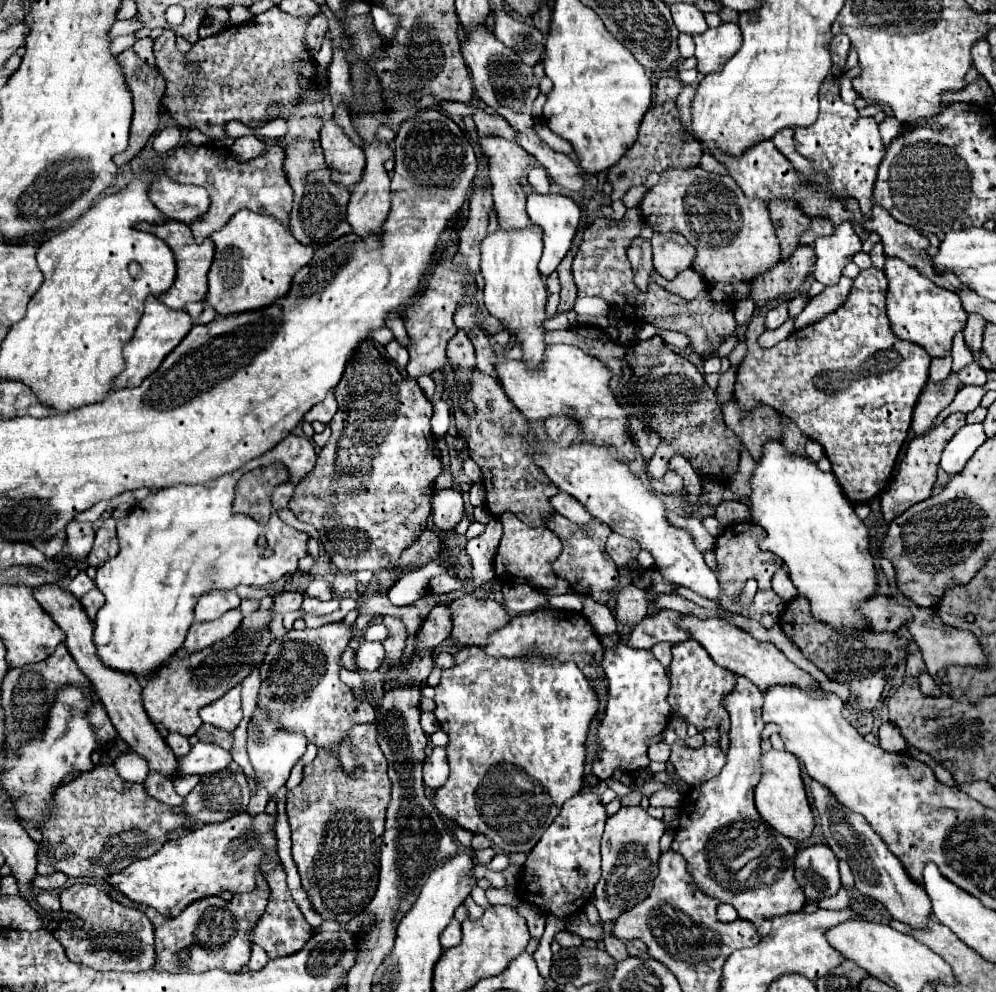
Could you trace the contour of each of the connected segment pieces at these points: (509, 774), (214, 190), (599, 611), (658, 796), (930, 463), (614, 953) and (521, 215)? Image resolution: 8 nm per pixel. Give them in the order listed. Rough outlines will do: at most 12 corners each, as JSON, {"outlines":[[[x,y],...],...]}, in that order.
{"outlines":[[[482,658],[436,686],[446,818],[528,854],[584,788],[574,662]],[[180,146],[168,176],[208,190],[190,226],[198,244],[238,210],[290,232],[284,150],[246,164],[228,150]],[[585,597],[581,614],[600,636],[618,630],[608,606]],[[662,788],[650,796],[650,806],[676,808],[682,794]],[[946,418],[908,444],[886,492],[882,516],[890,524],[926,500],[936,482],[944,444],[966,424]],[[604,936],[604,946],[618,962],[630,956],[622,940]],[[500,136],[478,140],[490,162],[502,230],[524,230],[520,178],[534,160]]]}

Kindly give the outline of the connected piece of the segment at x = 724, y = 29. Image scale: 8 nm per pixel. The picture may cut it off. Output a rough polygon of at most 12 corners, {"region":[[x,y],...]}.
{"region":[[738,24],[694,36],[698,72],[720,72],[742,44]]}

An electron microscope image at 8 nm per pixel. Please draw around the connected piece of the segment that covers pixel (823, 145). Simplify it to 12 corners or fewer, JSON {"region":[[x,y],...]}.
{"region":[[846,34],[832,40],[820,116],[796,150],[830,192],[872,216],[886,146],[874,118],[842,102]]}

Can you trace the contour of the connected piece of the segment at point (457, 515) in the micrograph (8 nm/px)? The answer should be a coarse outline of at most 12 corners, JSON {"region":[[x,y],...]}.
{"region":[[458,490],[434,494],[434,526],[454,532],[464,516]]}

